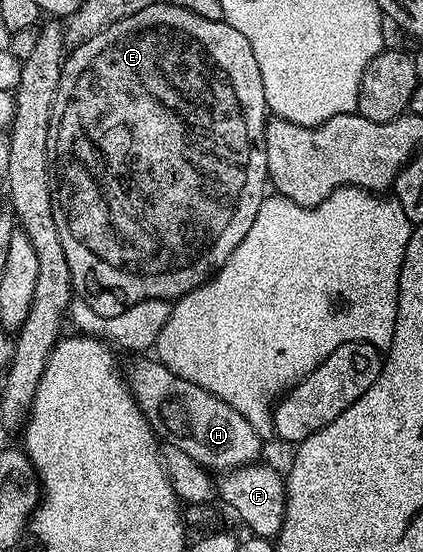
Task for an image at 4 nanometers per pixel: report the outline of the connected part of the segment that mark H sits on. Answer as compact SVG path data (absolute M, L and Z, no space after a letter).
M154 357L140 358L143 358L140 362L132 364L131 371L126 371L127 385L151 429L162 437L164 434L170 445L181 448L185 456L208 472L239 470L243 466L250 466L260 457L259 449L265 446L264 439L260 438L253 424L249 424L249 420L237 412L237 408L229 408L225 400L177 376Z

